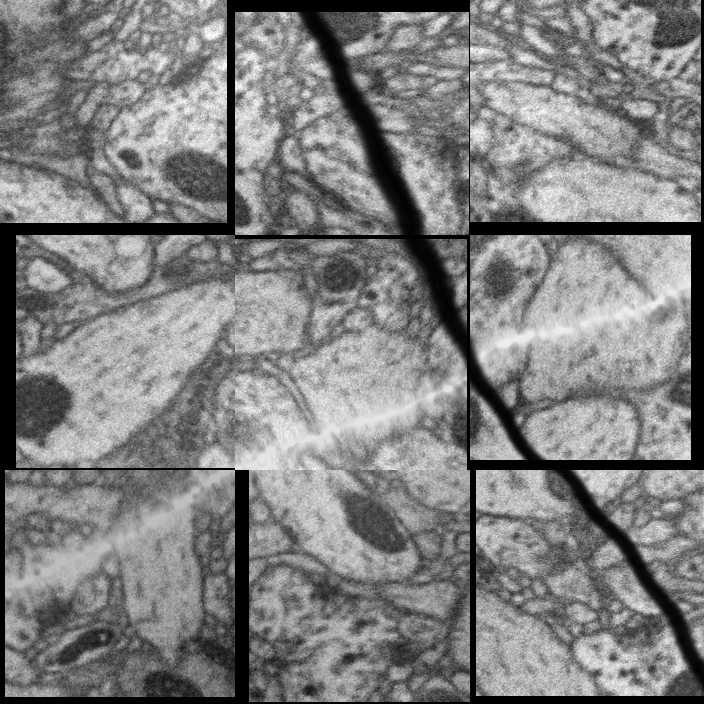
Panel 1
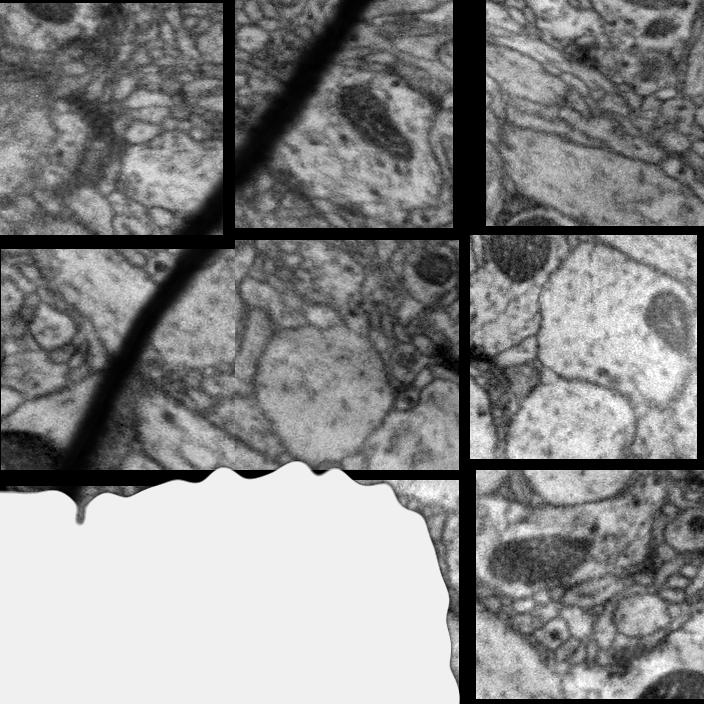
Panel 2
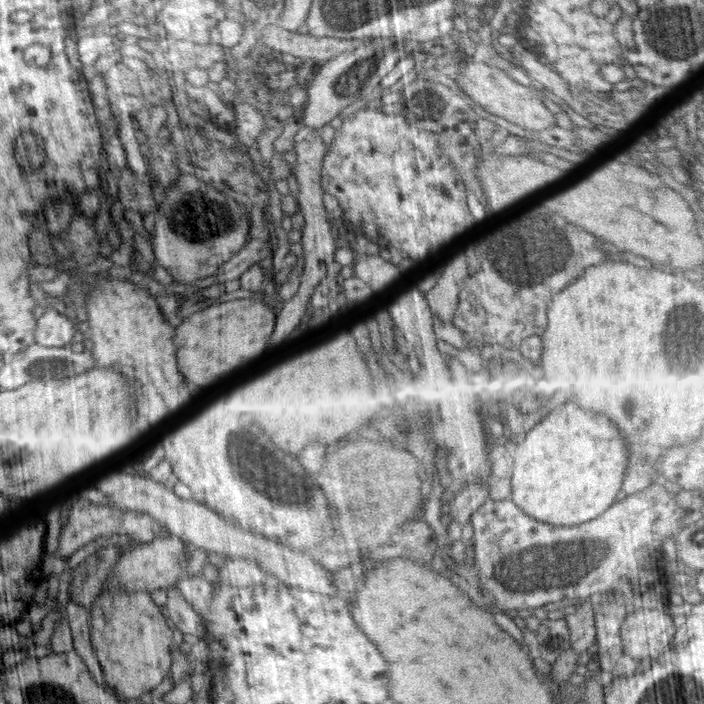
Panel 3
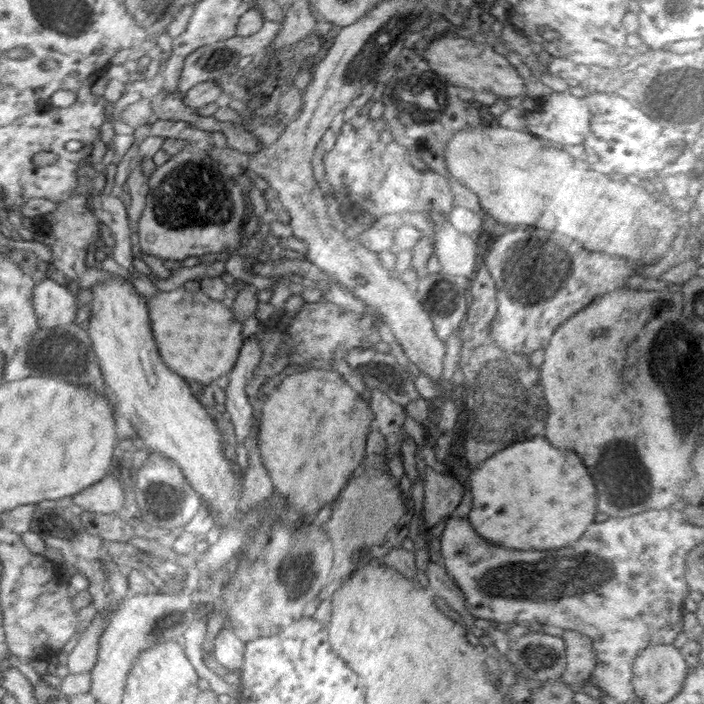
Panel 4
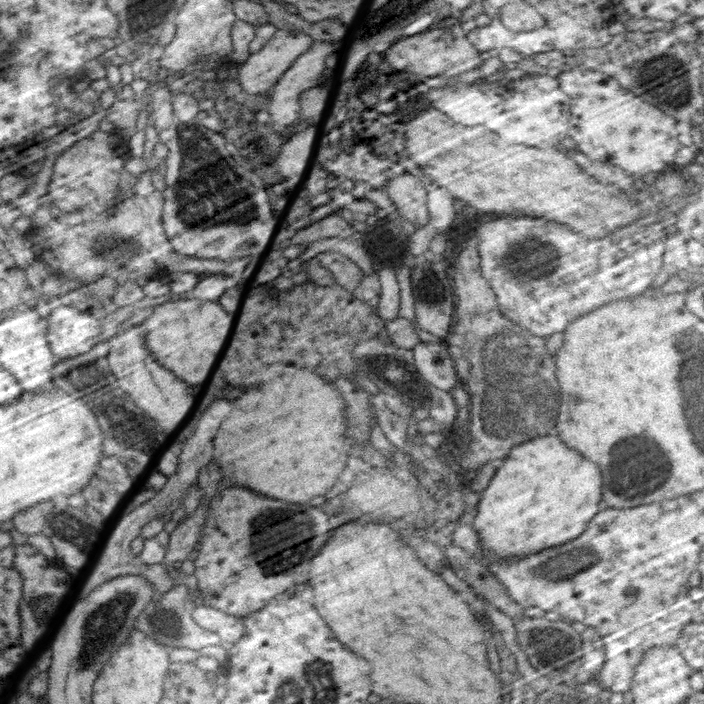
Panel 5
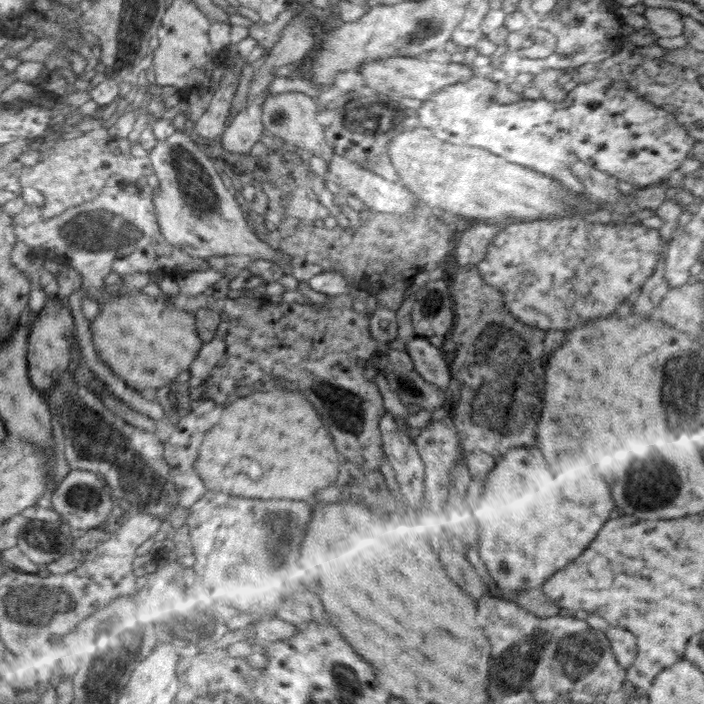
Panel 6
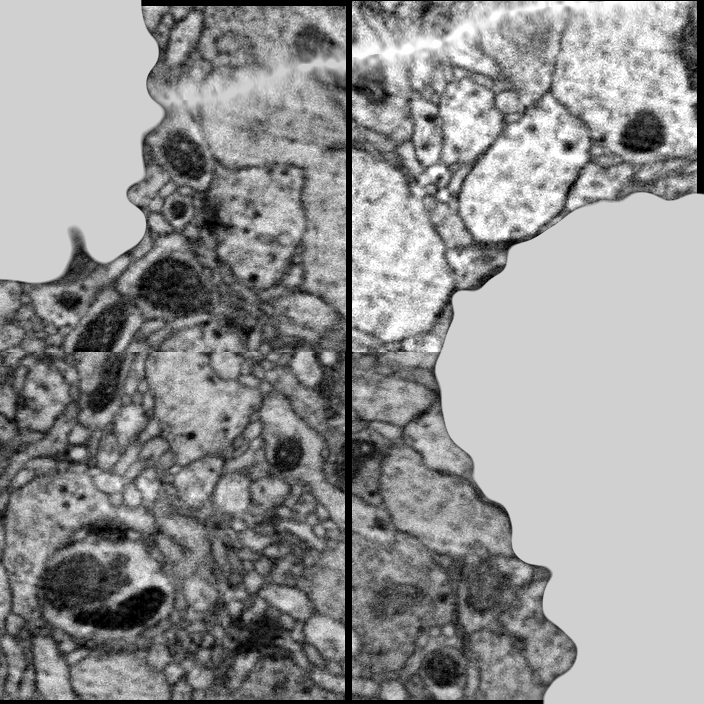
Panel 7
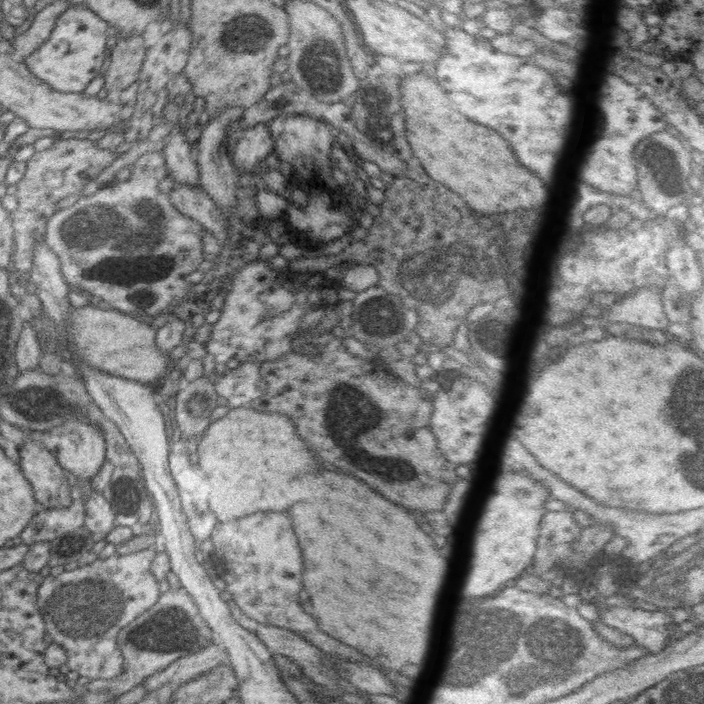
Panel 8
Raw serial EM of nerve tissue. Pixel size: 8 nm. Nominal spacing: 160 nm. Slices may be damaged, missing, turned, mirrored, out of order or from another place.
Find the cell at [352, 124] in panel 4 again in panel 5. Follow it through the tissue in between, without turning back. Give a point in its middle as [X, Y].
[375, 171]

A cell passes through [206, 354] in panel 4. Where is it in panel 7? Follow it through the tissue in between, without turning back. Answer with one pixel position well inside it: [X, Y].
[121, 685]

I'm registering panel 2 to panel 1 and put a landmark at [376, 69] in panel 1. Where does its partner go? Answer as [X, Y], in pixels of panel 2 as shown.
[376, 12]

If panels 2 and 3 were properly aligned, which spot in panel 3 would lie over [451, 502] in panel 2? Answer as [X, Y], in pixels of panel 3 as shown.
[474, 494]

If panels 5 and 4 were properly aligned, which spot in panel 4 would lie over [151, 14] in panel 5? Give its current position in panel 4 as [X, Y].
[156, 20]

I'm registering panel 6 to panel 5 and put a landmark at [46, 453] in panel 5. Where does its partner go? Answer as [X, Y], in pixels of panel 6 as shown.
[18, 469]

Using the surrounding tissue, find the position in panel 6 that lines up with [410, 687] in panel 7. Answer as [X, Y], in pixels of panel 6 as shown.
[403, 330]

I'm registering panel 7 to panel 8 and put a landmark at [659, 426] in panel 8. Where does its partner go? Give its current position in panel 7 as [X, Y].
[668, 77]

